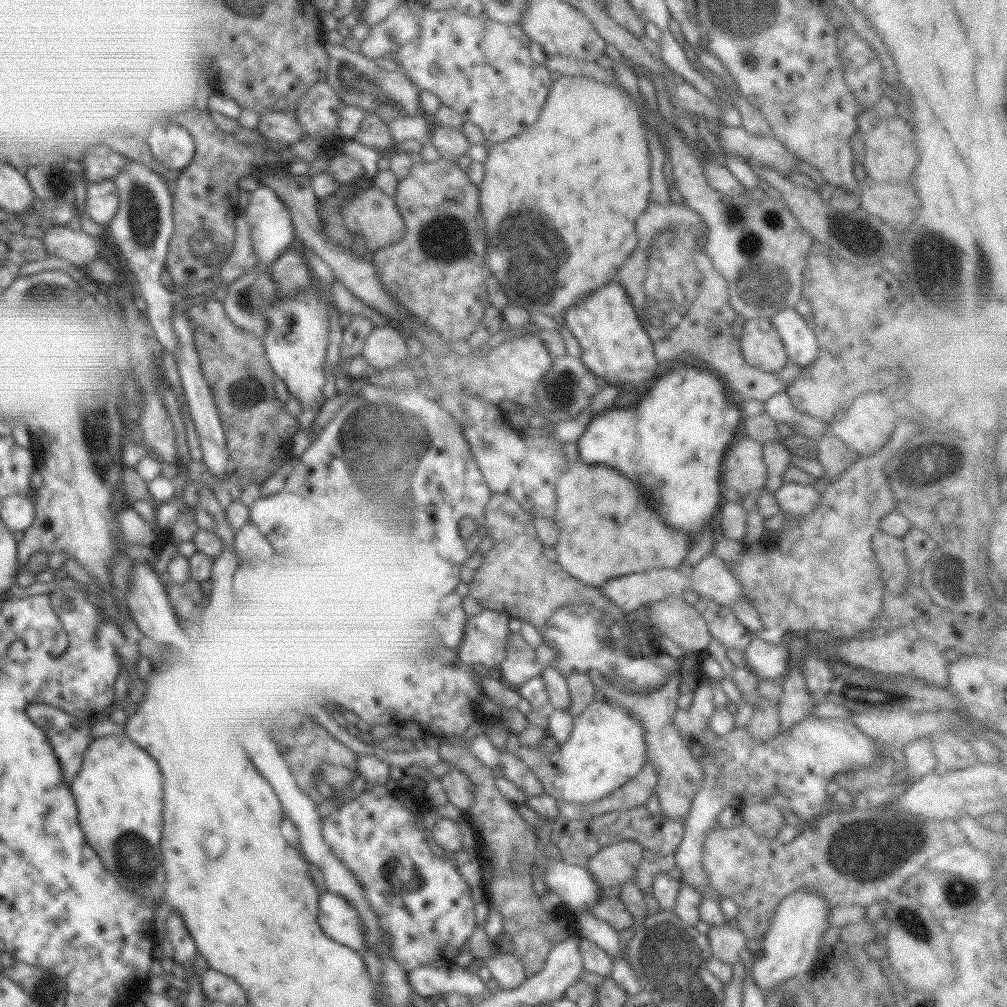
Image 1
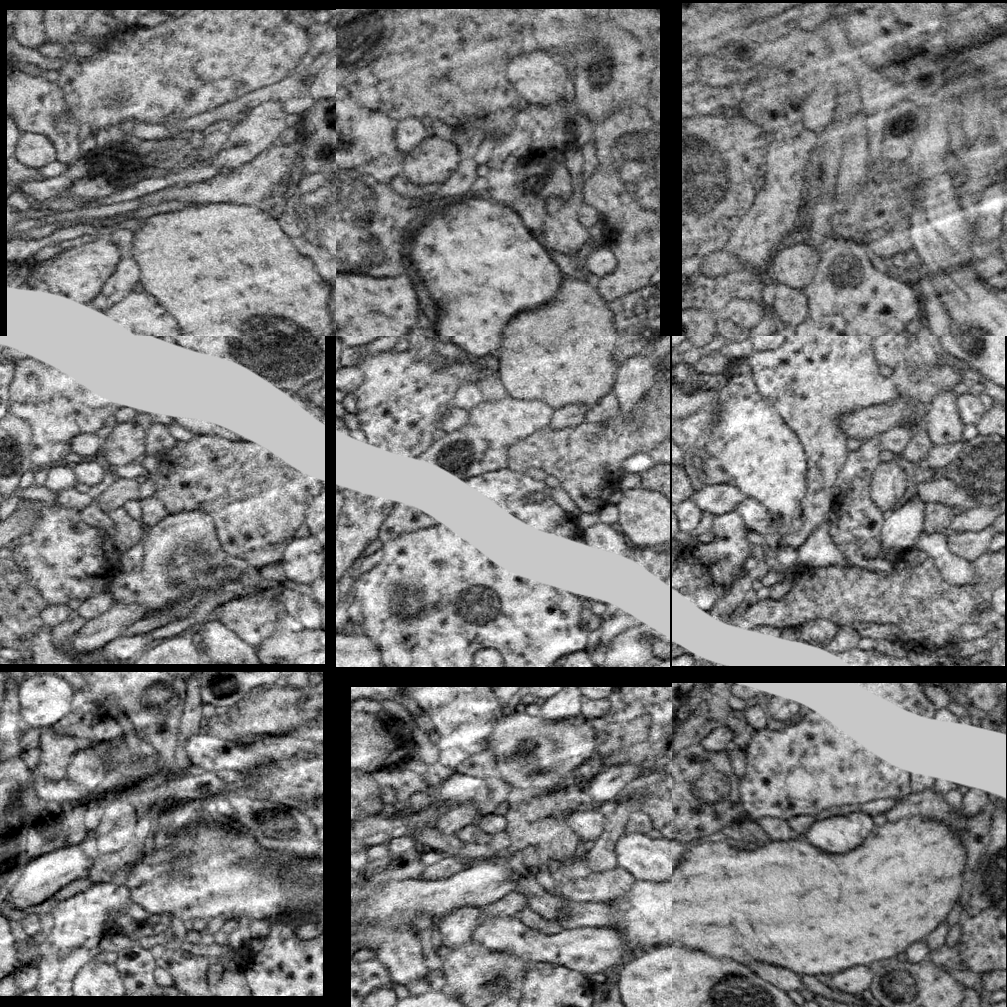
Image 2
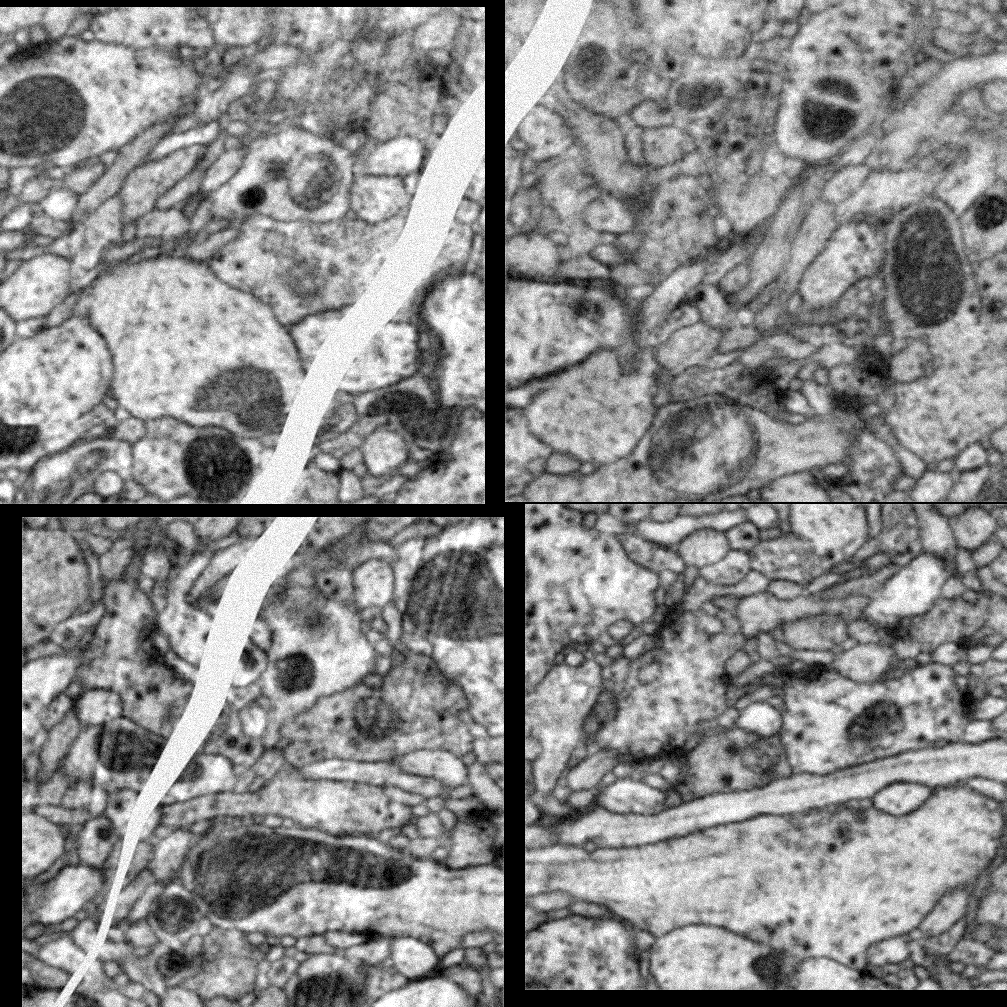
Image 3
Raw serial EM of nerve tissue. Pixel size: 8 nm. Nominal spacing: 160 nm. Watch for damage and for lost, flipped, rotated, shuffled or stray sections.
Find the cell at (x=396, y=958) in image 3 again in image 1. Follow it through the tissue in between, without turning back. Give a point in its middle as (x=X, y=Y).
(x=18, y=513)

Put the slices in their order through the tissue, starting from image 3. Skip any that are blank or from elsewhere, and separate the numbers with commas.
3, 1, 2

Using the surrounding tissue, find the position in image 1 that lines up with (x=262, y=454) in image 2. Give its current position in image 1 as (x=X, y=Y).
(x=482, y=275)

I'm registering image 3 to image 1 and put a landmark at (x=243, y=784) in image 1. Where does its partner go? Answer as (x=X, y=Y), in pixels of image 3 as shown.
(x=742, y=842)

